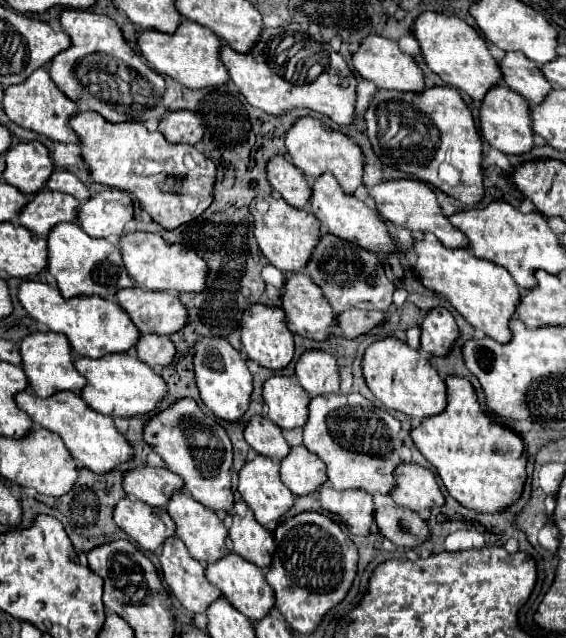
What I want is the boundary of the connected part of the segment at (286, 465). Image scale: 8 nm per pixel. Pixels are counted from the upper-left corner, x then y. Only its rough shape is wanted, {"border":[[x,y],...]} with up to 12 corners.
{"border":[[291,447],[281,481],[293,495],[317,493],[327,481],[325,463]]}

